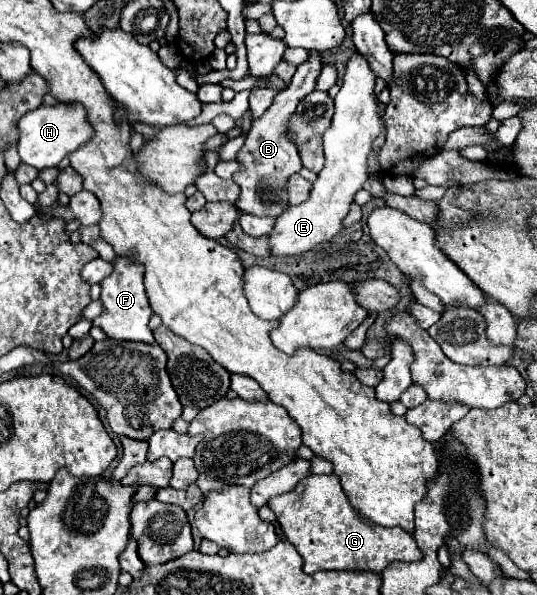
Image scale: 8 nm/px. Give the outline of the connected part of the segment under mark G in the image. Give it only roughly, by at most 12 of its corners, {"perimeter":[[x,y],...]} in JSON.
{"perimeter":[[336,474],[268,506],[304,572],[422,558],[401,527],[368,524]]}

